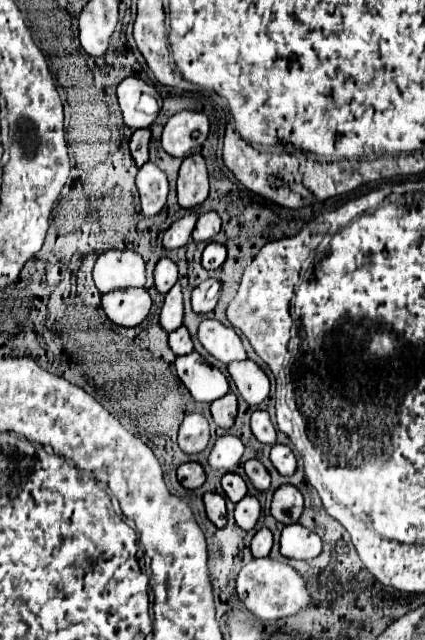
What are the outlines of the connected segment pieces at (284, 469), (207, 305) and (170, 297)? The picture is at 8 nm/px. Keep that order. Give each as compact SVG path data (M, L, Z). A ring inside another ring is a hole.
M275 443L271 447L271 455L269 455L271 463L275 465L275 469L281 475L293 475L295 473L295 455L287 445L279 445Z
M205 279L201 285L197 285L193 289L193 297L191 297L191 305L195 313L211 313L219 301L219 295L213 295L211 287L215 285L215 279Z
M175 283L169 293L165 295L165 303L161 309L161 327L165 331L175 331L179 325L183 325L183 293L181 285Z

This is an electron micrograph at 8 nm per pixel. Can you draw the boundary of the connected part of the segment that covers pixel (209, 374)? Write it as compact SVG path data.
M193 351L189 355L177 357L175 361L177 375L183 381L183 385L189 389L195 401L215 401L229 391L227 377L213 365L207 365L203 357Z

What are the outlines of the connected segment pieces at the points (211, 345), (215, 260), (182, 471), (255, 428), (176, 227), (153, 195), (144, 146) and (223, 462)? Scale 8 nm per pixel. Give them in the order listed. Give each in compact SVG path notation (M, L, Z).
M205 319L199 325L197 337L199 337L201 345L215 359L219 359L225 365L229 365L231 361L243 361L243 359L247 359L245 349L241 345L241 339L235 333L235 329L233 327L225 327L217 319Z
M209 243L203 251L203 267L205 269L217 269L227 257L227 249L221 243Z
M183 463L177 469L177 477L185 489L197 489L205 483L205 471L199 463Z
M253 411L251 415L251 431L257 437L257 441L273 445L277 441L277 431L269 419L267 411Z
M187 213L183 215L181 219L177 219L163 235L163 245L165 249L177 249L177 247L183 247L191 233L193 233L193 227L197 223L197 215L195 213Z
M147 161L137 173L137 189L141 197L141 213L145 217L157 215L167 199L167 175L155 163Z
M147 129L147 131L135 131L133 137L131 137L131 141L129 141L131 157L135 159L137 167L141 167L149 159L149 139L151 139L151 129Z
M223 435L215 441L211 455L209 455L209 465L213 469L233 469L243 455L243 443L235 435Z

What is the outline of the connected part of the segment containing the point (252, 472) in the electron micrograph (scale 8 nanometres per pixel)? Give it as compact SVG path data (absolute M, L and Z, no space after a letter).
M249 459L249 461L245 463L245 473L247 473L249 481L255 485L255 489L259 489L259 491L267 491L267 489L269 489L271 477L269 477L269 473L267 473L267 469L263 467L261 461Z

